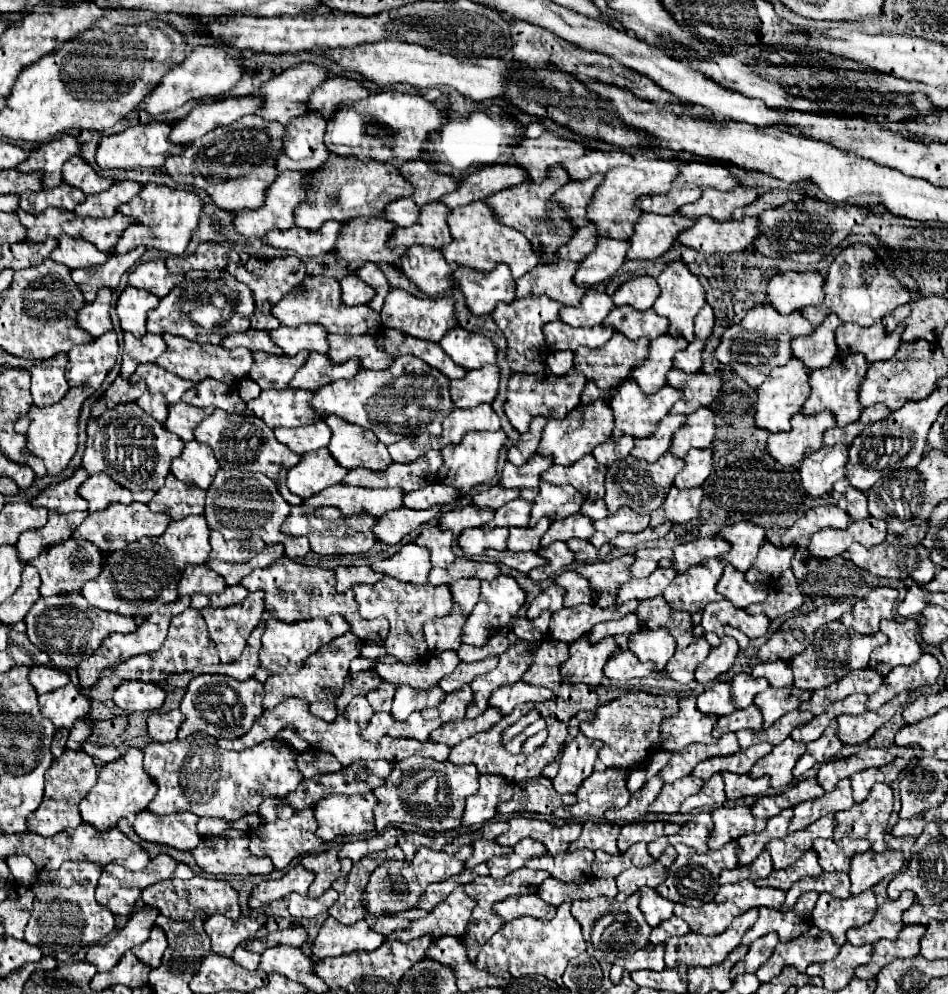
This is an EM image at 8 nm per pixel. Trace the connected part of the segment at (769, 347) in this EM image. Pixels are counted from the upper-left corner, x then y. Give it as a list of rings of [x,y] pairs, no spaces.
[[[769,303],[755,305],[747,311],[745,319],[737,325],[731,325],[725,329],[723,339],[715,351],[717,361],[729,365],[733,371],[737,371],[751,387],[759,387],[771,373],[773,367],[785,365],[791,357],[791,341],[799,335],[811,335],[815,327],[803,317],[801,311],[793,311],[789,315],[781,315],[779,311],[773,311]]]

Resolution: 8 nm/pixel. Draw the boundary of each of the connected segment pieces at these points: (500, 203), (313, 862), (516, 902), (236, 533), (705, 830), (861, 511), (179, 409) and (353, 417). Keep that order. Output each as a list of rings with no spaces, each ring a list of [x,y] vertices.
[[[552,167],[545,183],[521,183],[521,185],[515,185],[515,187],[509,187],[505,191],[499,191],[495,195],[491,195],[489,199],[489,205],[493,209],[493,213],[499,217],[501,223],[509,225],[509,227],[515,227],[519,229],[533,245],[533,251],[537,253],[539,259],[545,259],[541,263],[555,263],[557,261],[557,247],[569,243],[569,239],[573,237],[573,231],[577,231],[577,227],[573,223],[569,223],[569,219],[565,219],[565,211],[561,211],[561,207],[557,207],[557,203],[553,203],[553,193],[569,183],[569,173],[565,173],[561,167]]]
[[[335,845],[331,851],[321,851],[321,853],[311,853],[305,855],[301,859],[301,865],[305,865],[307,869],[315,871],[317,877],[309,887],[309,895],[311,897],[319,897],[323,895],[337,877],[343,877],[351,871],[351,861],[349,859],[339,859],[339,847]]]
[[[523,895],[523,897],[509,897],[509,899],[503,899],[499,903],[493,905],[493,911],[497,917],[501,917],[503,921],[513,921],[517,917],[523,917],[523,915],[539,915],[539,917],[545,917],[543,911],[537,911],[535,909],[535,901],[539,897],[535,895]]]
[[[219,469],[213,487],[207,491],[205,503],[205,519],[209,529],[219,531],[225,539],[245,539],[245,537],[261,537],[267,545],[283,543],[287,557],[303,557],[309,553],[309,539],[291,537],[281,533],[281,523],[289,515],[289,503],[281,497],[273,479],[261,473],[249,471],[229,471]]]
[[[703,811],[703,813],[693,815],[693,819],[689,823],[685,823],[677,835],[669,837],[669,841],[673,845],[685,843],[685,845],[693,847],[695,851],[705,853],[705,851],[709,851],[709,847],[707,847],[709,831],[713,831],[713,819],[711,819],[711,813]]]
[[[847,487],[847,493],[845,493],[845,499],[847,499],[847,513],[853,521],[859,521],[859,519],[867,519],[869,517],[869,511],[867,511],[867,493],[863,491],[857,491],[855,487]]]
[[[177,401],[175,405],[169,405],[169,417],[165,421],[167,431],[179,435],[183,441],[191,441],[195,439],[193,431],[195,427],[209,417],[215,411],[215,407],[193,407],[189,403]]]
[[[401,355],[393,361],[391,367],[385,371],[367,371],[361,369],[353,379],[341,379],[335,383],[329,383],[315,391],[315,399],[311,401],[315,411],[323,417],[327,415],[339,415],[341,419],[361,425],[369,431],[373,431],[381,443],[391,445],[397,443],[409,435],[441,435],[441,421],[455,409],[453,399],[449,395],[449,379],[441,375],[441,371],[429,367],[427,363],[421,363],[415,355]]]

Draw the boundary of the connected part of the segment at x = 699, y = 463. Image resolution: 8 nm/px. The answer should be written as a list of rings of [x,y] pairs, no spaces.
[[[691,449],[685,455],[685,467],[675,477],[673,485],[679,489],[699,487],[709,477],[711,469],[713,469],[713,449]]]

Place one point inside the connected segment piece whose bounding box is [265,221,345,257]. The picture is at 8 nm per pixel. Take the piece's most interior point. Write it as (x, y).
(305, 243)

